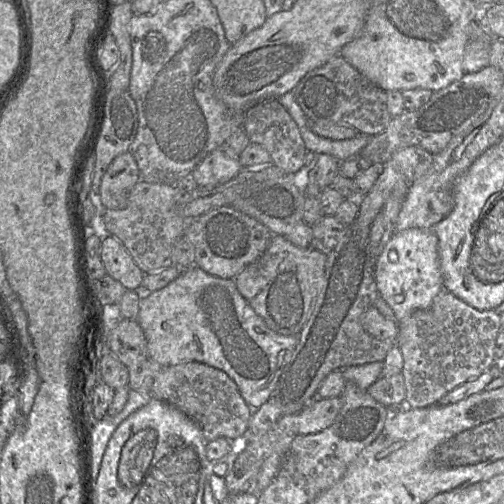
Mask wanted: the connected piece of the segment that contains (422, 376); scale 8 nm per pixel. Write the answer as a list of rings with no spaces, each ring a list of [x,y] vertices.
[[[445,289],[429,307],[416,310],[398,322],[396,344],[403,357],[401,374],[408,406],[418,409],[437,404],[453,389],[502,363],[495,357],[499,331],[500,314],[478,310]]]

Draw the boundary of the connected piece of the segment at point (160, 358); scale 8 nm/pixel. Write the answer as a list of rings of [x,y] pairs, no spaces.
[[[197,266],[184,269],[162,289],[140,299],[137,322],[147,341],[150,358],[162,367],[200,362],[225,372],[237,385],[248,406],[261,407],[270,398],[285,364],[298,343],[298,335],[280,335],[266,325],[239,292],[234,279],[211,275]]]

